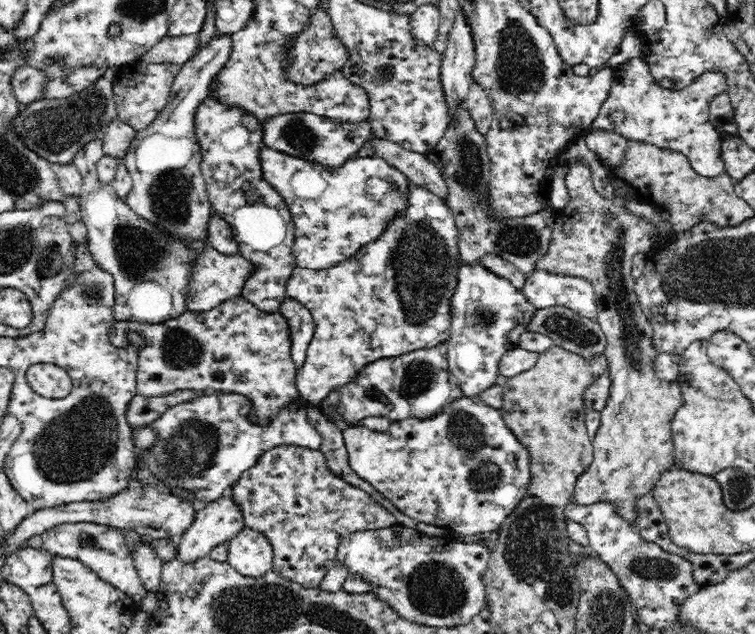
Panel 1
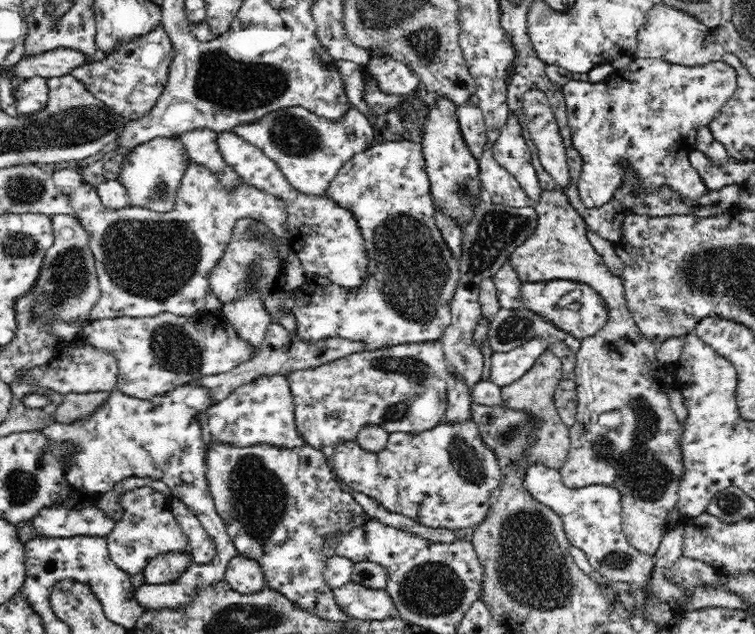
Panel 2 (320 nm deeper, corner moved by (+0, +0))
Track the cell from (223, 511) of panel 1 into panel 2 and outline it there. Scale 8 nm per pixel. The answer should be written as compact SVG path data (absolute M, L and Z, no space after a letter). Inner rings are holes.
M188 552L158 554L144 567L144 583L164 584L175 581L192 564L194 562Z

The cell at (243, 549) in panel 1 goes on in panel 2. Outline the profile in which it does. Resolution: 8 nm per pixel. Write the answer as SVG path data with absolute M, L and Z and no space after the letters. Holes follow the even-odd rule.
M236 554L225 572L225 581L240 593L254 593L266 587L265 574L253 559Z

